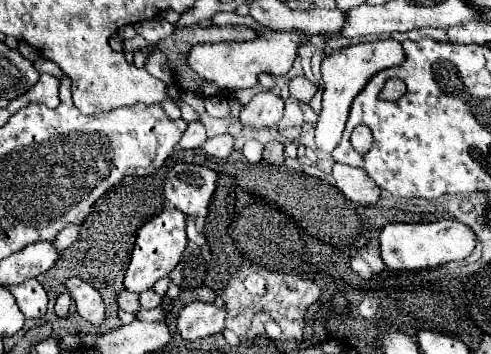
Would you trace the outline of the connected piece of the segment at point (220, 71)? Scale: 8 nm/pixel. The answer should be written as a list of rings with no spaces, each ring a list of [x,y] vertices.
[[[272,31],[266,37],[256,37],[252,41],[244,43],[216,43],[216,45],[194,45],[186,57],[188,67],[198,73],[202,79],[216,83],[220,89],[226,91],[238,91],[246,87],[254,87],[258,81],[258,75],[262,71],[272,75],[288,73],[292,67],[292,61],[296,57],[296,47],[300,43],[302,33],[280,33]]]

